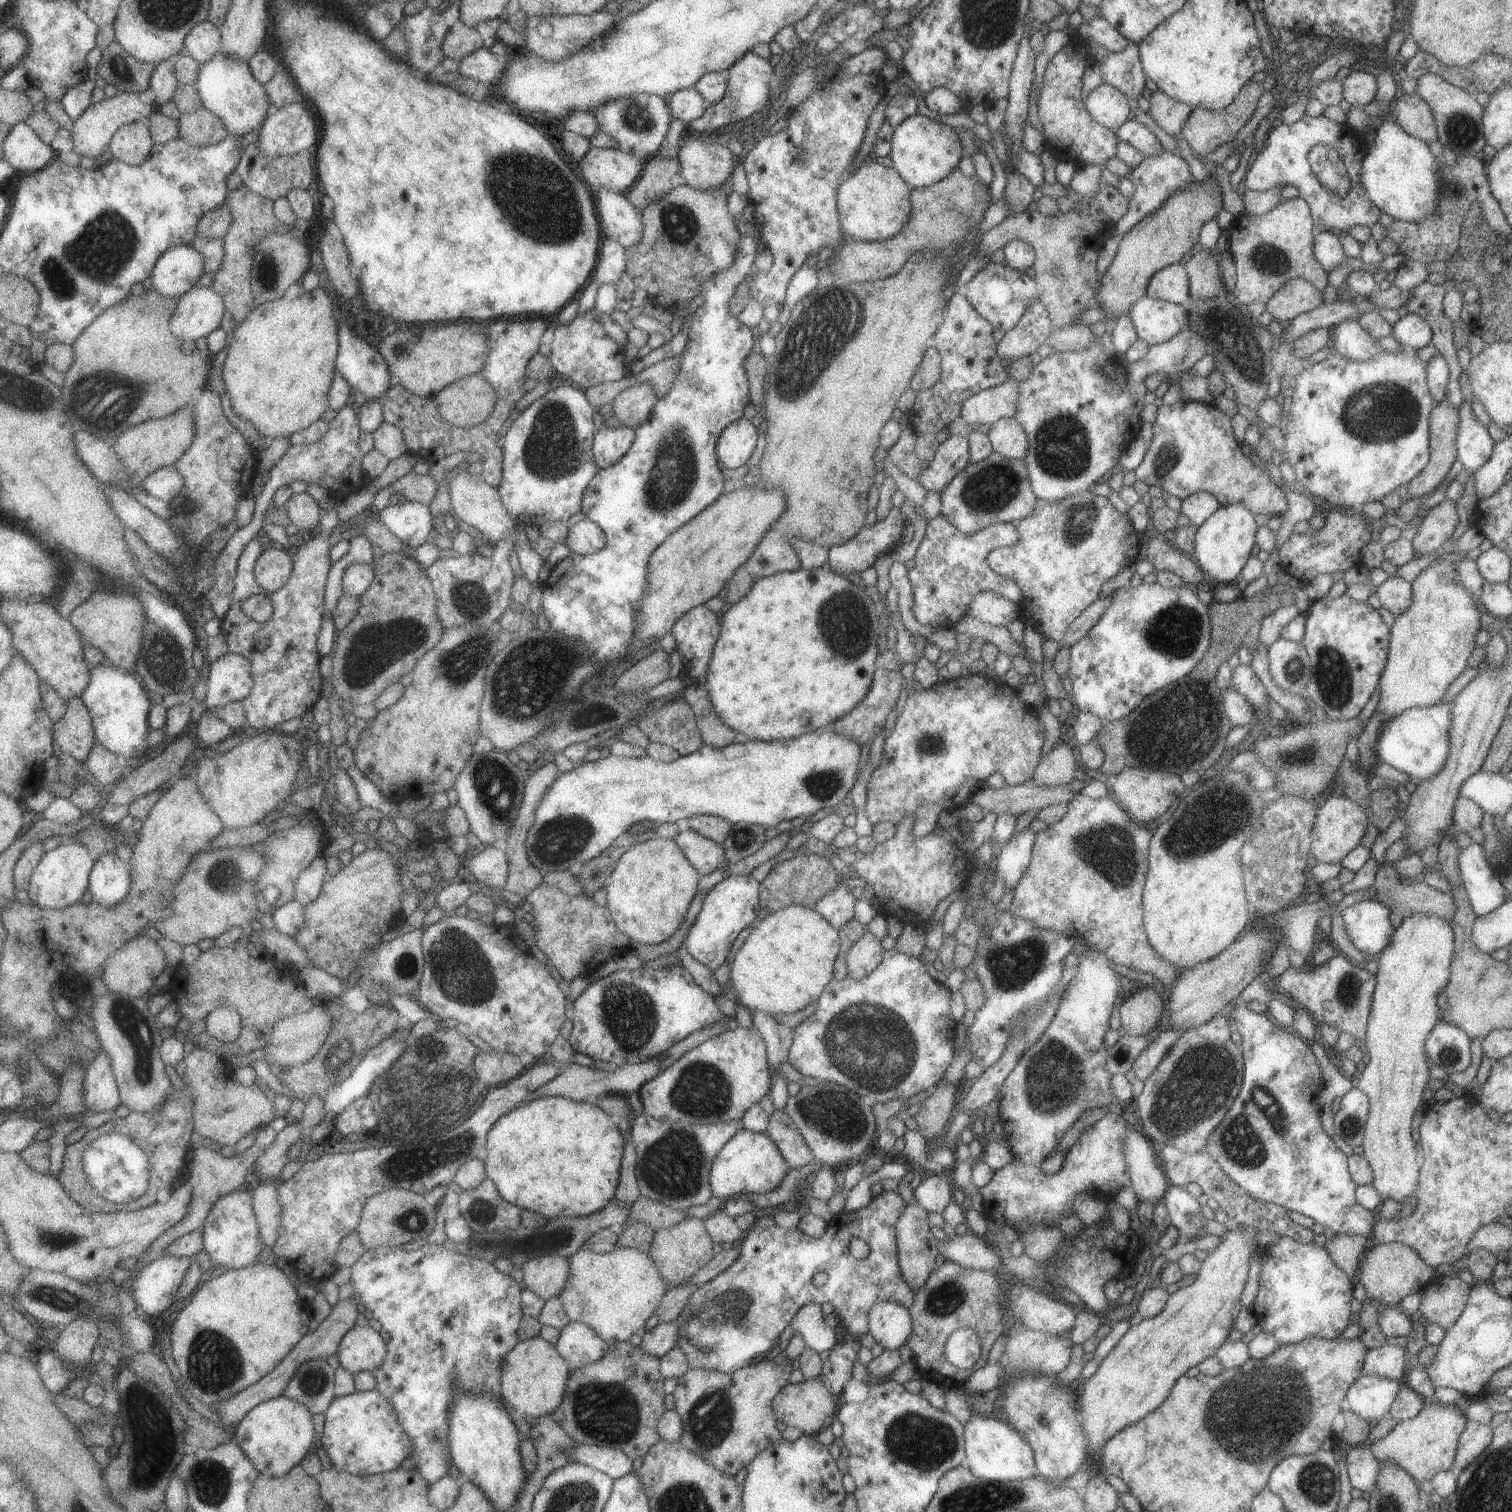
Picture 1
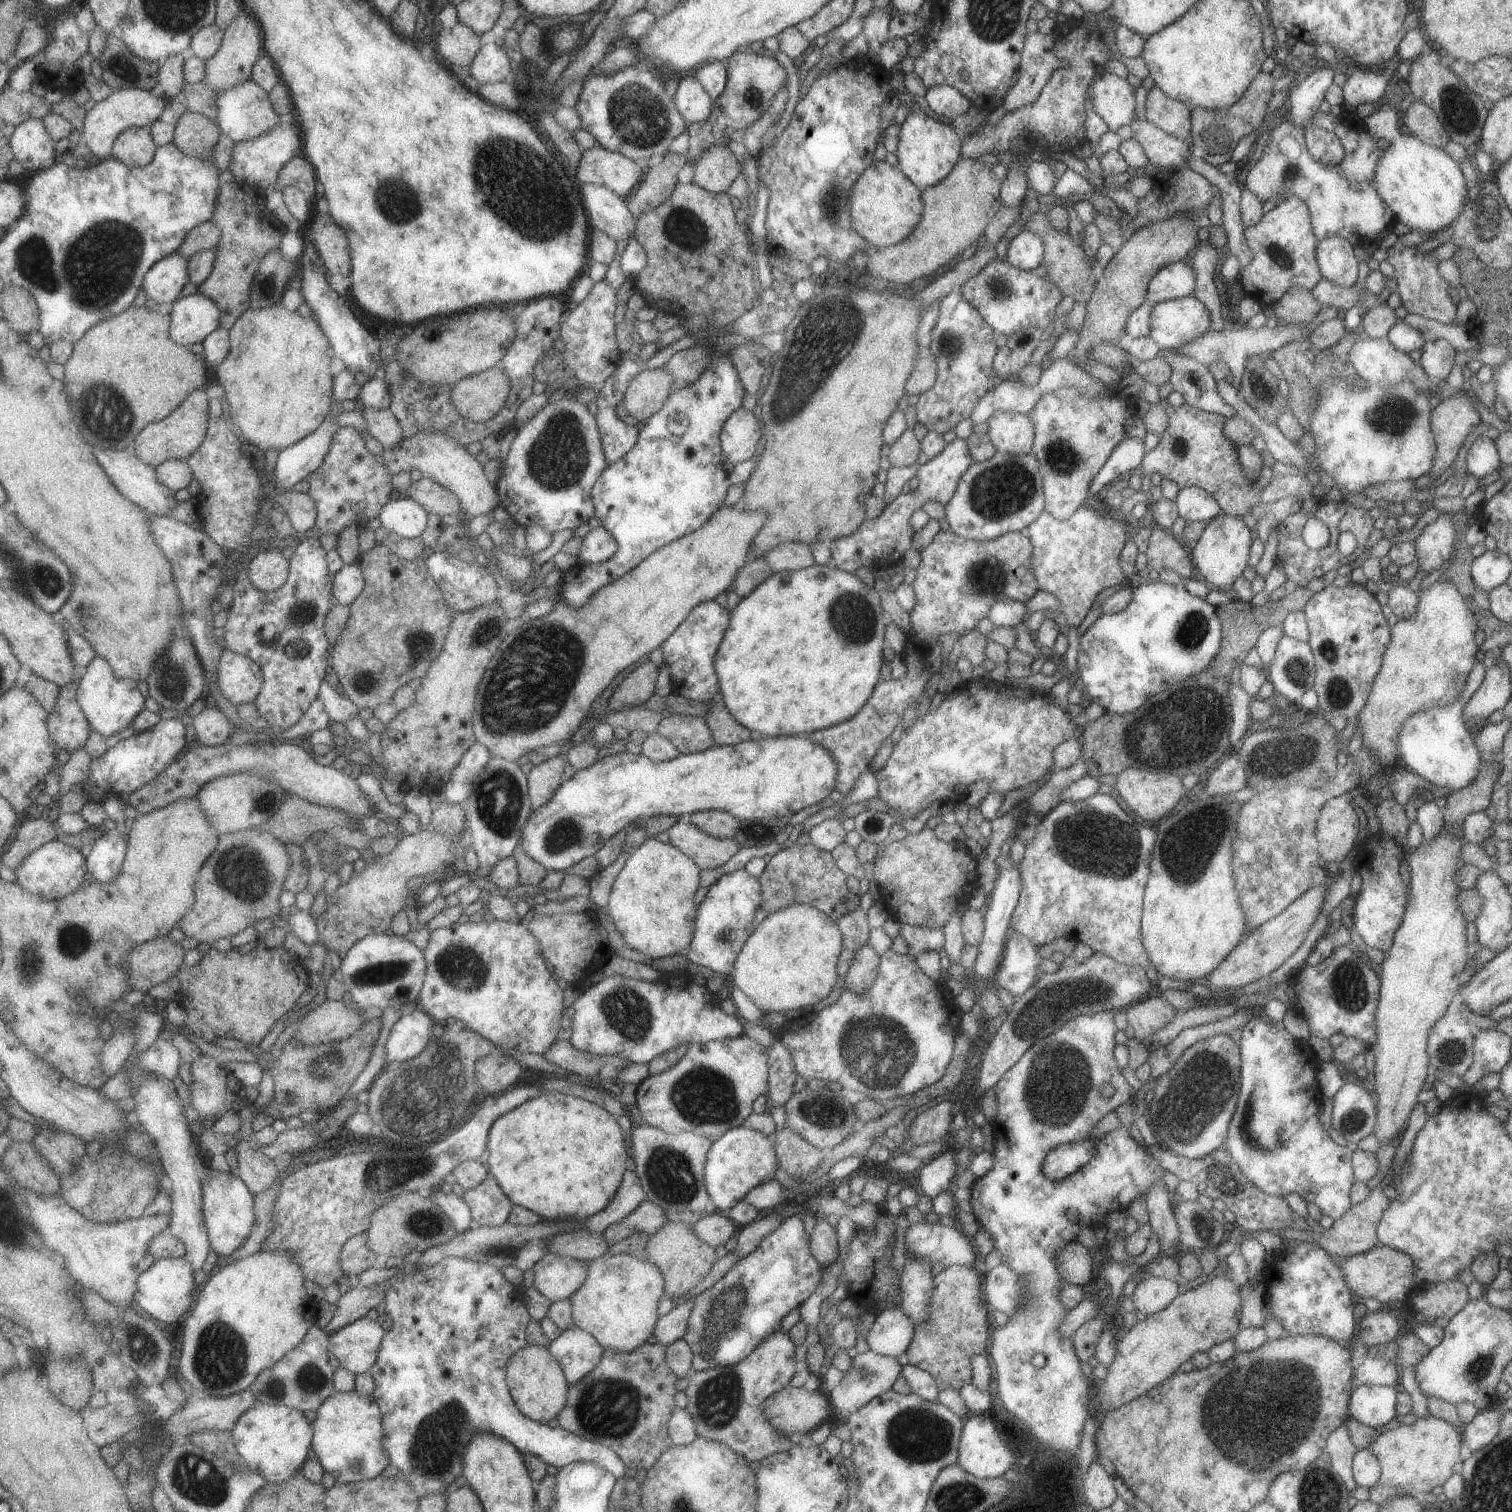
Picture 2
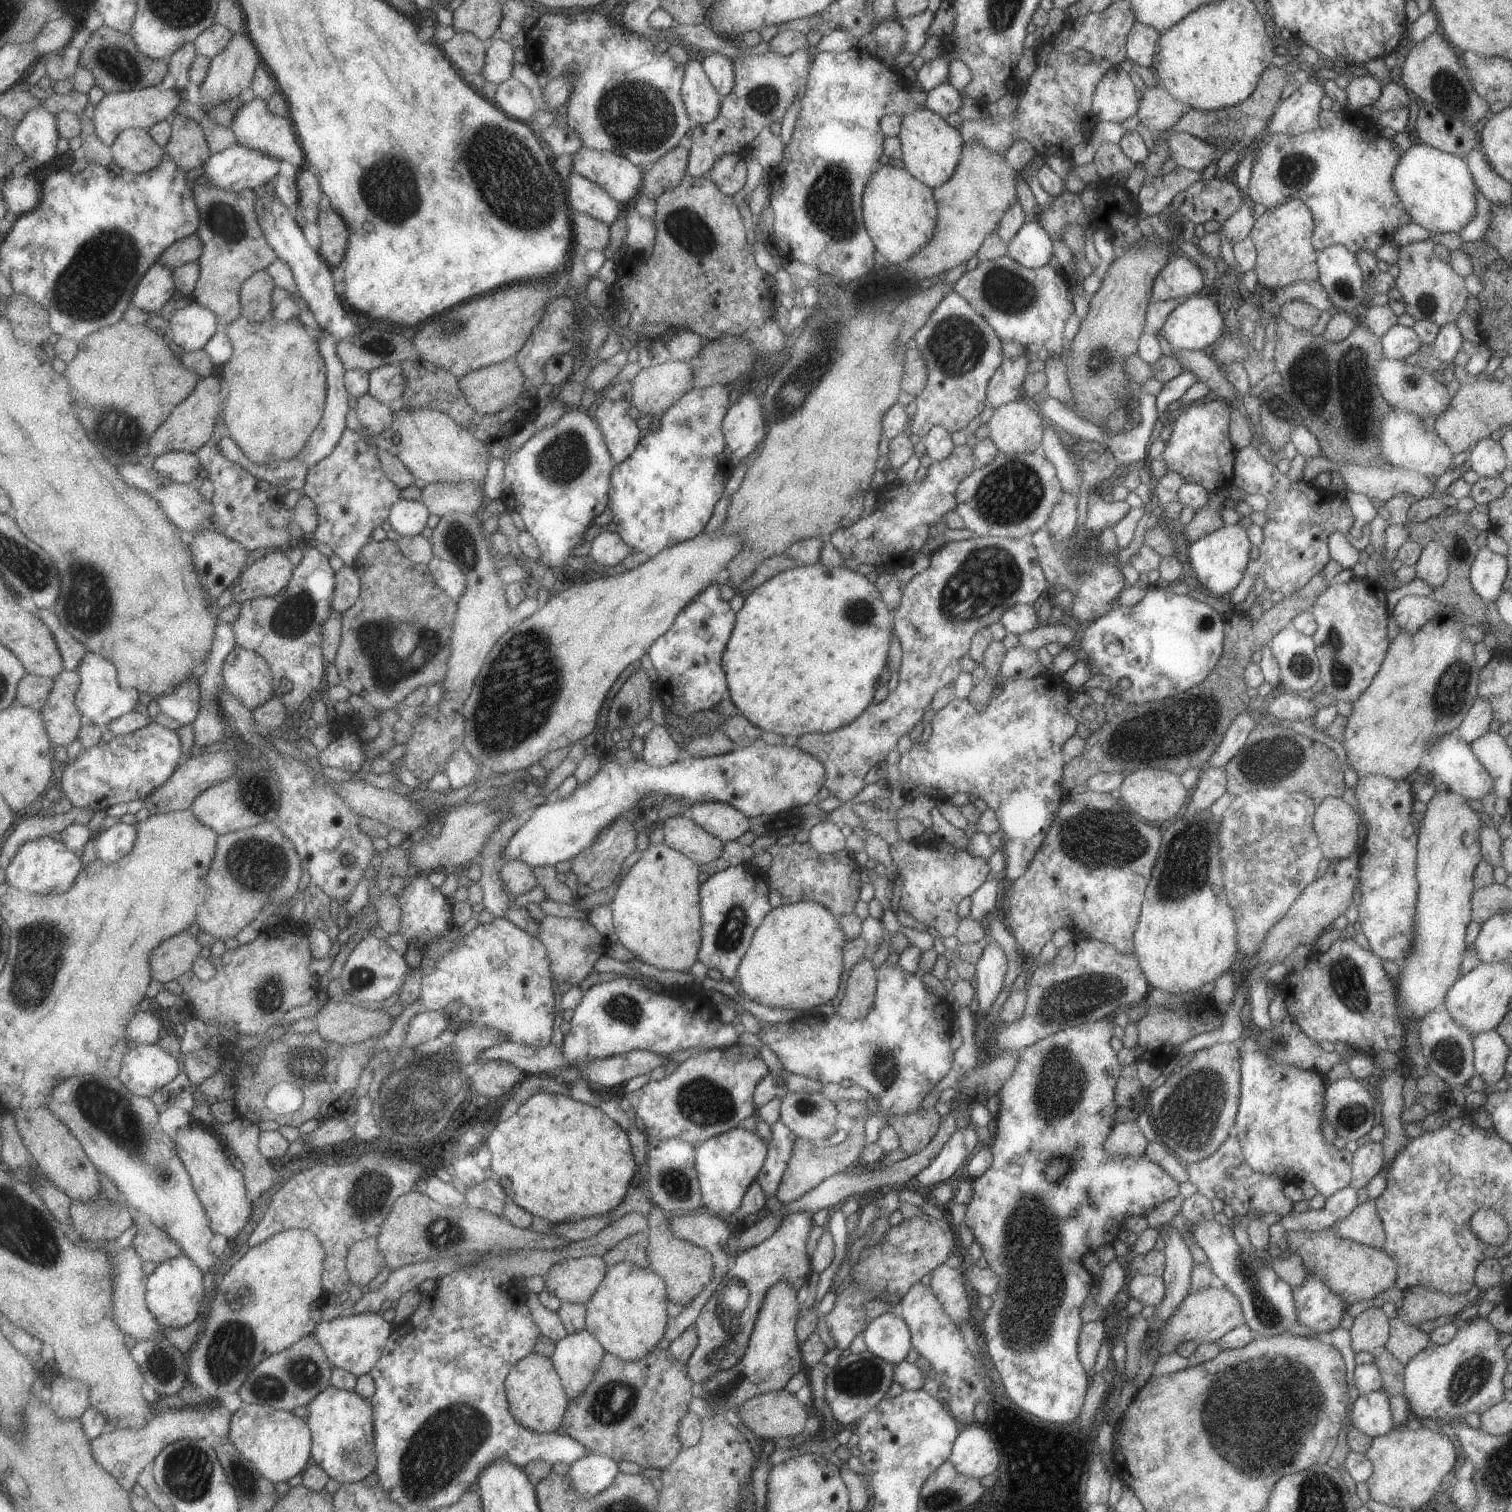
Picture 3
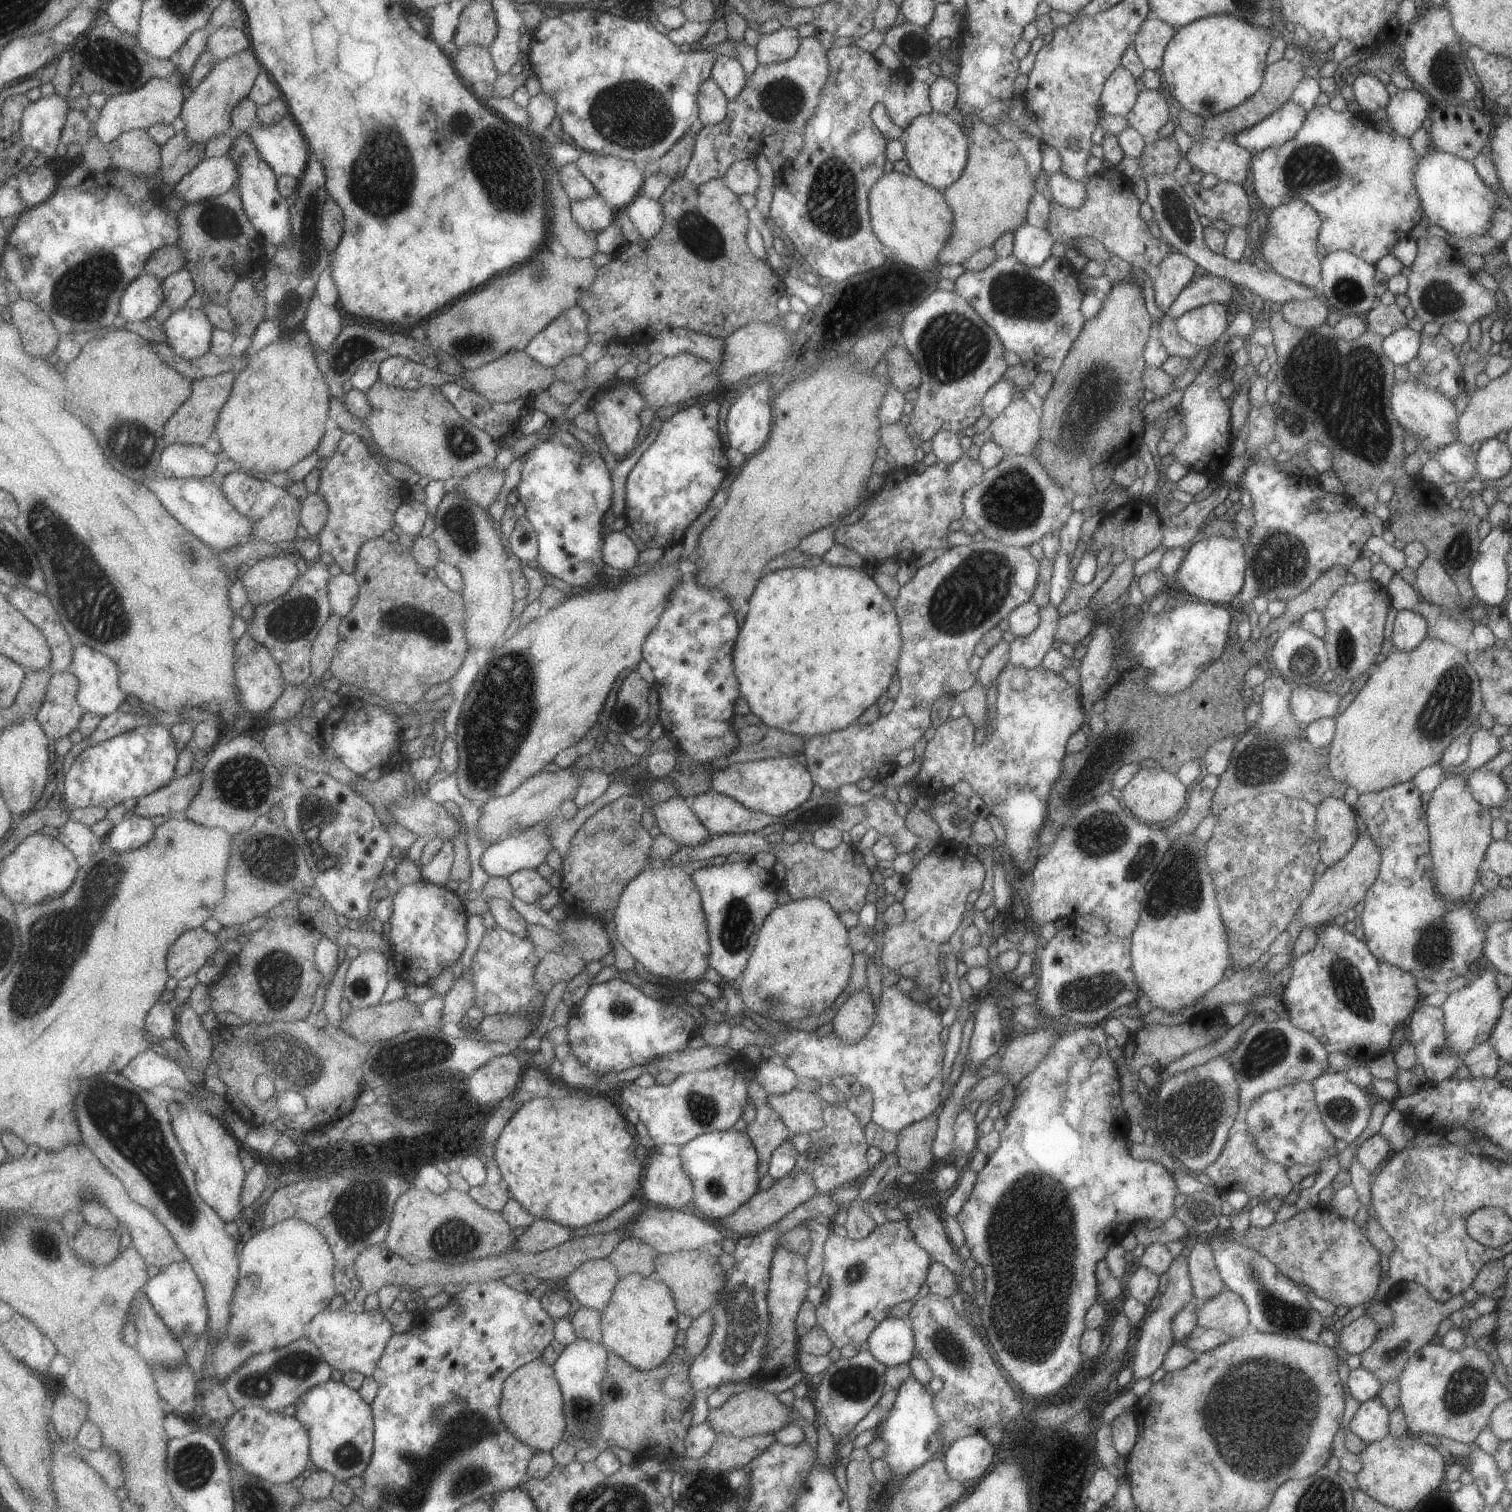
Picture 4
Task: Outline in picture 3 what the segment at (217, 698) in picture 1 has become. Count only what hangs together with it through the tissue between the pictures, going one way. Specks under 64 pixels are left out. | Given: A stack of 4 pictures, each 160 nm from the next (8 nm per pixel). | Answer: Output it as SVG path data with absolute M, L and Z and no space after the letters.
M237 645L223 665L229 694L237 697L249 710L267 704L276 694L271 665L256 650Z

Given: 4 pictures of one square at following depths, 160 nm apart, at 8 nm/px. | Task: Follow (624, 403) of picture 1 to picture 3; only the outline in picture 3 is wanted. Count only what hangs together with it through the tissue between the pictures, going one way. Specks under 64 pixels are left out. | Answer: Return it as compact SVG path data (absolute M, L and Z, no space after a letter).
M665 361L664 363L639 369L631 380L631 404L642 412L642 415L660 417L665 410L671 408L685 392L694 388L694 366L689 361Z

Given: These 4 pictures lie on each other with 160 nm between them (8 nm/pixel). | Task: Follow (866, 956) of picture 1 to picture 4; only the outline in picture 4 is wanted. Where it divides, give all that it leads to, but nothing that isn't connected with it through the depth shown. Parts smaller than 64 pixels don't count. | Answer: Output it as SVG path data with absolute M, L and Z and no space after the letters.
M864 987L850 995L832 1019L832 1030L844 1045L854 1045L874 1023L876 1010L871 993Z

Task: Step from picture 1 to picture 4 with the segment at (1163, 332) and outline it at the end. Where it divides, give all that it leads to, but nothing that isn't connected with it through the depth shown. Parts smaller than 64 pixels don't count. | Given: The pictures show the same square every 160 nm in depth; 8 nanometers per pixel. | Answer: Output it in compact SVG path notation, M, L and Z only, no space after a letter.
M1221 303L1192 308L1175 319L1176 333L1193 346L1209 347L1223 332L1227 332L1228 311Z

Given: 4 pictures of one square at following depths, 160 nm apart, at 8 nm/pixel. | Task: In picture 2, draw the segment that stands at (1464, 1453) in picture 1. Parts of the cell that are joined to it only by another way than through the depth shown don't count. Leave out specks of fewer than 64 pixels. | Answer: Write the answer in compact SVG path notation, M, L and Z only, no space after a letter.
M1499 1401L1498 1407L1478 1411L1470 1422L1460 1429L1462 1442L1472 1453L1486 1445L1500 1429L1500 1420L1505 1409Z

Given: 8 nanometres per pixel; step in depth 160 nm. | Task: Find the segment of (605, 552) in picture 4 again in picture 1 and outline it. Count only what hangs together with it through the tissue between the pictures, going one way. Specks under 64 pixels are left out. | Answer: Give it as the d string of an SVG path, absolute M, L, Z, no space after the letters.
M587 518L568 528L563 543L570 550L570 554L590 555L605 546L606 538L603 528Z

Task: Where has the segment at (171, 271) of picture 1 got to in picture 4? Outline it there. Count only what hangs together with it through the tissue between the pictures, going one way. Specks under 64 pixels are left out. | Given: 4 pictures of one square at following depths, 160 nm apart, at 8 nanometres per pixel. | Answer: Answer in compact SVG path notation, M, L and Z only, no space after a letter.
M147 272L139 275L125 291L120 316L127 322L151 318L166 300L162 280Z

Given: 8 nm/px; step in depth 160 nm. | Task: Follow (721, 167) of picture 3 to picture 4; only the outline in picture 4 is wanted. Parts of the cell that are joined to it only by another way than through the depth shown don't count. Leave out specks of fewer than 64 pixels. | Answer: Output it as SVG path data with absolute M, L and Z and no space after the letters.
M754 158L740 160L731 164L723 178L727 188L737 196L754 194L758 190L760 176Z

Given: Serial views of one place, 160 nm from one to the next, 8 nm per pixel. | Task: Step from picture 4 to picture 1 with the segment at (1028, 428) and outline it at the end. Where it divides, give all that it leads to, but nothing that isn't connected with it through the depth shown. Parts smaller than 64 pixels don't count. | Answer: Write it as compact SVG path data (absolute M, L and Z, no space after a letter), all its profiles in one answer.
M1001 417L992 422L986 435L989 437L993 453L1013 460L1025 458L1028 440L1015 417Z

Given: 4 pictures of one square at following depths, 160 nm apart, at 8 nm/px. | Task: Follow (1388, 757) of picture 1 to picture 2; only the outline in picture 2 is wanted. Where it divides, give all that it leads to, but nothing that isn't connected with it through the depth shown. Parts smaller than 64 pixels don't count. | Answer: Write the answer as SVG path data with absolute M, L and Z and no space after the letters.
M1481 661L1476 662L1467 675L1463 690L1458 698L1446 707L1435 707L1415 713L1403 721L1398 731L1399 765L1413 771L1429 784L1449 791L1458 791L1475 780L1481 764L1480 754L1473 736L1465 728L1462 718L1464 702L1473 696L1484 681L1486 668Z

